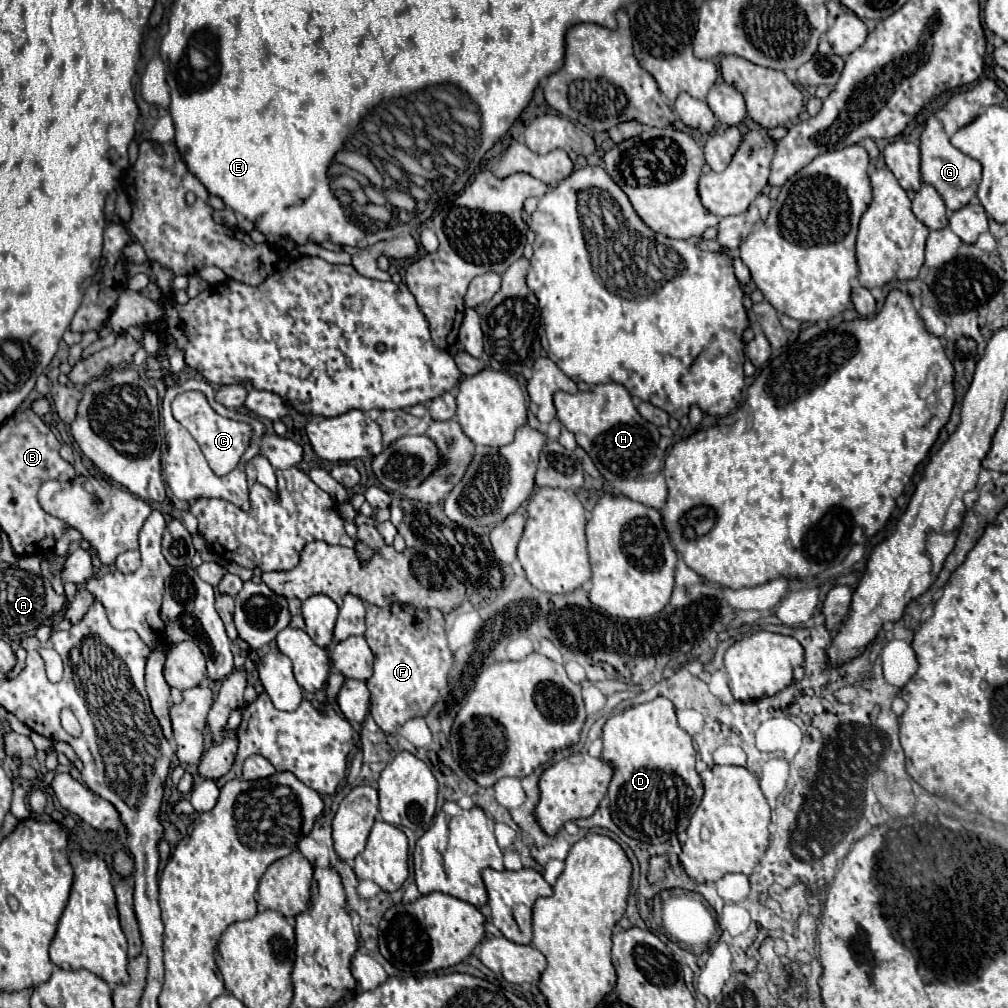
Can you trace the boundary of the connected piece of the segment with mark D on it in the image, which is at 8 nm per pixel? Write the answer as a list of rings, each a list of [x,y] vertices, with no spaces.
[[[656,697],[650,703],[642,703],[622,713],[616,713],[606,721],[602,741],[604,741],[602,759],[614,769],[614,777],[608,787],[610,815],[612,821],[622,829],[622,833],[644,843],[660,845],[670,841],[678,833],[686,831],[690,817],[694,815],[694,811],[702,801],[704,787],[694,767],[696,751],[692,747],[692,739],[684,729],[678,727],[674,705],[664,697]]]

